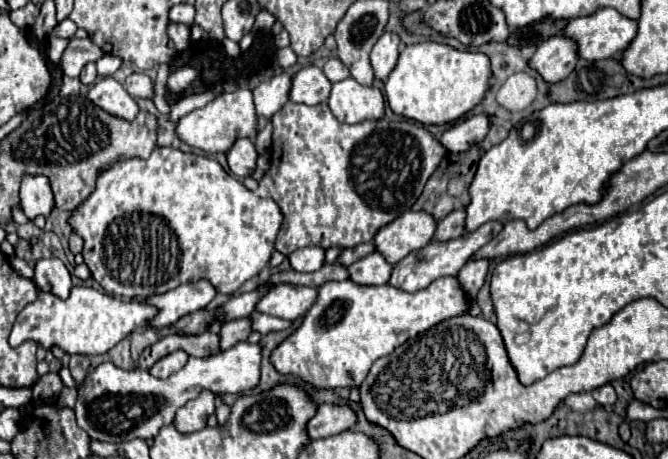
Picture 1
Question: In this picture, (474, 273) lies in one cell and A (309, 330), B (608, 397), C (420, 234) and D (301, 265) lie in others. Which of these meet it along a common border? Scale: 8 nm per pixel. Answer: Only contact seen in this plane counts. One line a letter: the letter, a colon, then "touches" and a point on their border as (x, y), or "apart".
A: touches (463, 289)
B: apart
C: apart
D: apart

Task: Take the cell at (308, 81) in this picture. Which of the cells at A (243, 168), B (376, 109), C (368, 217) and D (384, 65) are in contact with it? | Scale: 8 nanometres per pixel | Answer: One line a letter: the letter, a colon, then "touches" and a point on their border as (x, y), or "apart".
A: apart
B: touches (329, 92)
C: touches (306, 103)
D: apart

